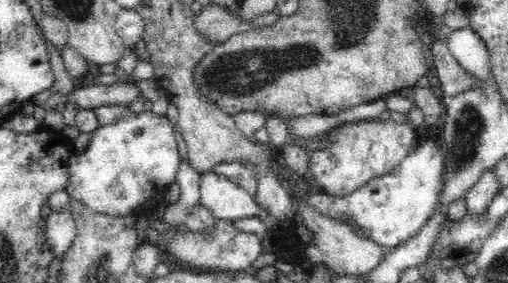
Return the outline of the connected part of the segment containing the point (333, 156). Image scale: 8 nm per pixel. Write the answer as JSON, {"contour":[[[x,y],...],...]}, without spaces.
{"contour":[[[409,118],[403,123],[391,119],[380,122],[364,120],[345,123],[334,130],[335,143],[309,155],[311,179],[331,195],[348,195],[370,179],[387,175],[415,146],[416,131]]]}

